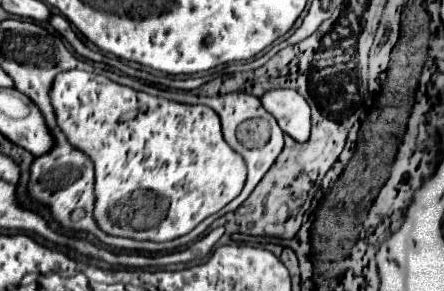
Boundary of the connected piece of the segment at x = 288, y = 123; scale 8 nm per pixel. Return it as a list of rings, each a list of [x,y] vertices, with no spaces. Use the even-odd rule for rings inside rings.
[[[273,89],[263,97],[263,107],[277,119],[279,127],[295,141],[303,143],[309,139],[311,115],[309,103],[293,89]]]

